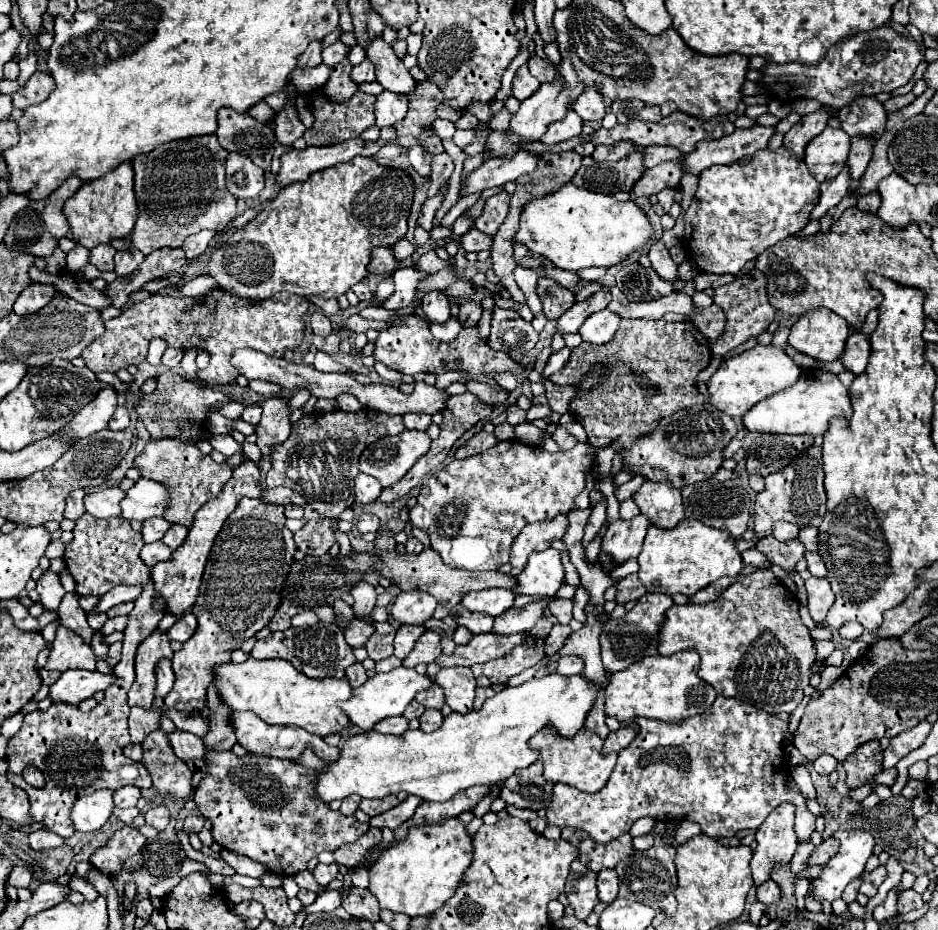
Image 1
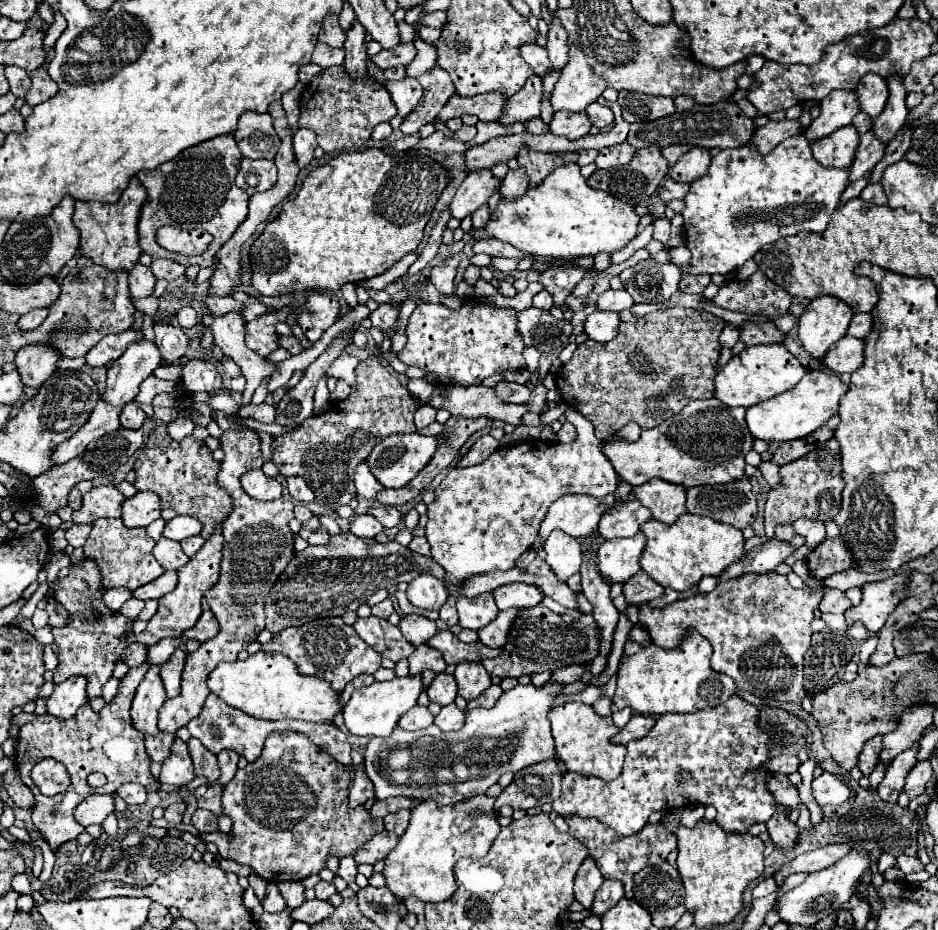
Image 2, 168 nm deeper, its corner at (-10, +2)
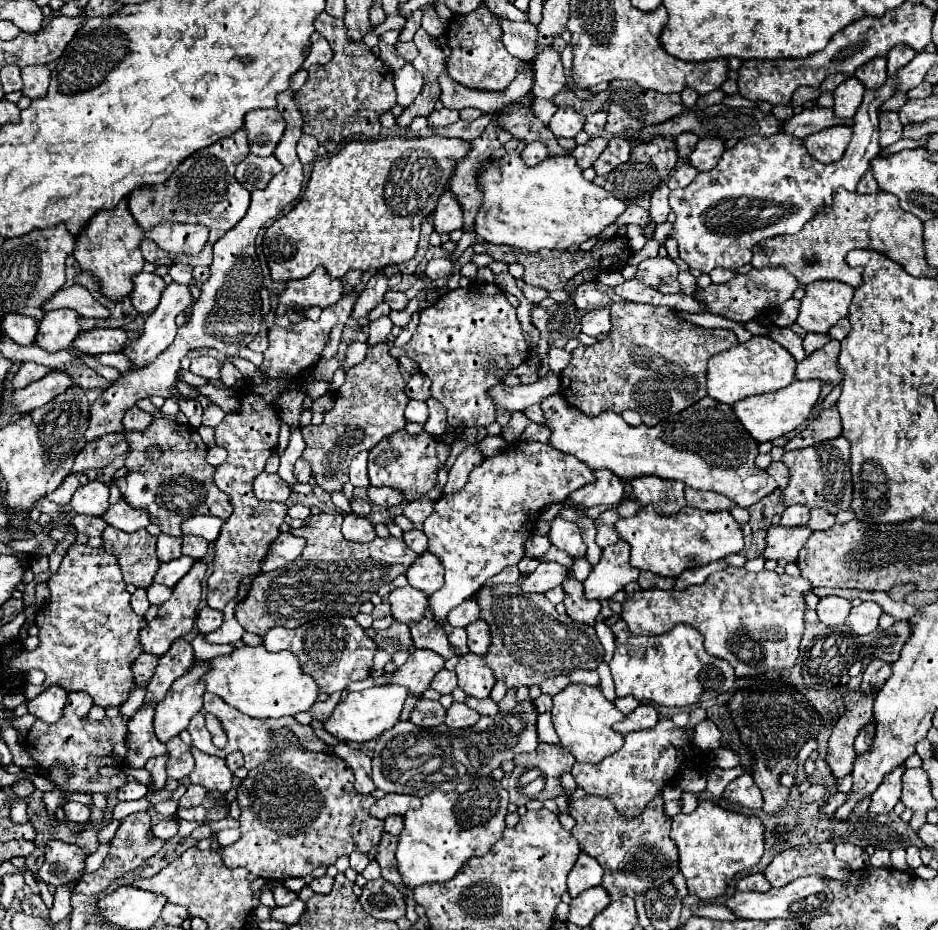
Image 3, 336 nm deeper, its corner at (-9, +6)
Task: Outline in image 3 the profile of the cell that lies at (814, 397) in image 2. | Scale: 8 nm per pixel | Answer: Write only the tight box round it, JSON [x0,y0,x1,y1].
[734,379,822,441]

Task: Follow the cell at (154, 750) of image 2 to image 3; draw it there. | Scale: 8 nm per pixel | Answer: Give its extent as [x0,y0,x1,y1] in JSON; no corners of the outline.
[146,755,166,791]

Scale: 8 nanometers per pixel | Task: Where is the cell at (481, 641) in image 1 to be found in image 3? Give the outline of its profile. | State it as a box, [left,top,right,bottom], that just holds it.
[410,617,458,659]

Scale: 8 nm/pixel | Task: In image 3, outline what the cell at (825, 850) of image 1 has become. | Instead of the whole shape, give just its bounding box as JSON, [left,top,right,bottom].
[762,843,852,887]

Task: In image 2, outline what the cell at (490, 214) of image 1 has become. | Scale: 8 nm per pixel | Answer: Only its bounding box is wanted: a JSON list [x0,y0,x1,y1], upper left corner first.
[501,167,529,199]

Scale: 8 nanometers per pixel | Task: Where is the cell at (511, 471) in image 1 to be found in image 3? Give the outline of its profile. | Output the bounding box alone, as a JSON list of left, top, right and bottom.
[424,441,594,621]

